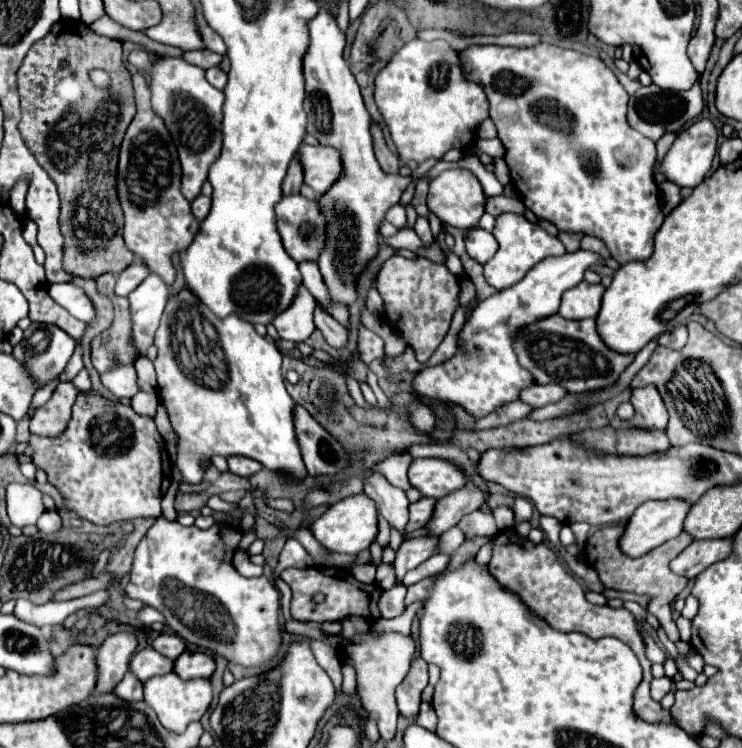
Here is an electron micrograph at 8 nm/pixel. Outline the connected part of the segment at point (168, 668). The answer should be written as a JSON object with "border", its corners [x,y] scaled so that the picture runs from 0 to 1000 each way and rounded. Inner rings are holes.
{"border":[[[194,866],[189,872],[183,872],[173,888],[173,896],[189,909],[189,912],[197,912],[199,906],[205,904],[213,904],[213,901],[224,901],[224,898],[232,898],[232,885],[224,882],[224,877],[208,872],[208,866]]]}

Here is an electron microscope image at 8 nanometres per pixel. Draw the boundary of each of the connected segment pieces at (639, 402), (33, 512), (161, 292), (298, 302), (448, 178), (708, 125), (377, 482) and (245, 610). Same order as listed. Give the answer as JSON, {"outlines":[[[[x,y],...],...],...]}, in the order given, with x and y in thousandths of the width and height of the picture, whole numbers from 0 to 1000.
{"outlines":[[[[876,513],[868,519],[852,519],[849,532],[857,553],[846,561],[844,570],[849,572],[887,572],[895,575],[900,567],[898,543],[887,527],[887,521]]],[[[13,647],[8,652],[8,674],[13,698],[24,706],[49,701],[62,682],[57,674],[57,658],[40,647]]],[[[202,366],[181,390],[173,393],[173,404],[175,404],[175,425],[178,425],[178,457],[183,465],[183,479],[197,476],[197,468],[205,463],[208,455],[208,444],[213,439],[216,422],[221,417],[224,409],[224,398],[226,398],[226,382],[208,366]]],[[[404,380],[394,406],[367,428],[377,452],[391,457],[410,457],[426,441],[423,436],[426,406],[429,404],[418,393],[418,388],[410,380]]],[[[601,227],[596,230],[590,238],[580,241],[580,254],[577,254],[577,278],[582,286],[588,286],[596,297],[620,305],[620,307],[631,307],[644,302],[650,286],[652,286],[652,273],[655,273],[655,262],[650,257],[647,243],[631,230],[631,227]]],[[[954,158],[938,160],[930,171],[925,171],[922,176],[916,176],[911,182],[898,211],[887,219],[887,233],[892,233],[898,241],[903,241],[908,246],[916,246],[919,251],[922,249],[938,251],[949,241],[951,230],[957,227],[960,211],[965,206],[965,184],[968,184],[968,174],[960,166],[960,160],[954,160]]],[[[501,631],[493,644],[491,644],[491,660],[499,663],[507,676],[509,684],[539,709],[539,714],[544,714],[544,703],[550,698],[550,666],[539,652],[531,652],[518,636],[512,636],[509,631]]],[[[213,690],[208,703],[197,711],[197,717],[189,722],[183,733],[170,794],[218,818],[224,834],[248,858],[272,864],[275,872],[286,872],[286,877],[299,877],[313,888],[329,893],[348,893],[369,882],[380,861],[383,842],[375,832],[377,791],[369,789],[369,781],[361,778],[358,770],[332,773],[318,765],[318,759],[313,757],[313,743],[323,719],[326,709],[321,711],[313,703],[288,701],[279,709],[271,709],[264,703],[251,706],[240,698],[229,698],[226,693]]]]}

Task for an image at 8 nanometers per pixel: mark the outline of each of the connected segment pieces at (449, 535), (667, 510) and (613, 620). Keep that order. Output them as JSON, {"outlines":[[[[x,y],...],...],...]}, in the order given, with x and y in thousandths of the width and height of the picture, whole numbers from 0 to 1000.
{"outlines":[[[[612,703],[612,706],[606,706],[604,711],[598,711],[598,714],[593,717],[593,725],[598,725],[598,727],[590,727],[590,738],[609,743],[609,741],[623,730],[625,714]]],[[[887,668],[887,671],[868,671],[865,676],[860,676],[852,687],[852,693],[846,695],[846,701],[841,703],[841,714],[836,717],[836,735],[849,743],[849,746],[863,746],[871,738],[881,735],[884,730],[911,719],[919,711],[919,698],[925,693],[930,674],[925,674],[922,668]]],[[[679,709],[668,717],[668,727],[666,727],[663,749],[660,749],[660,762],[674,775],[674,781],[698,791],[704,797],[704,802],[722,821],[736,826],[747,840],[752,840],[757,845],[784,845],[795,853],[827,850],[827,853],[838,856],[841,861],[846,861],[868,893],[868,906],[865,906],[865,912],[854,928],[854,952],[871,965],[914,968],[908,963],[908,957],[903,955],[903,949],[892,947],[892,941],[876,930],[876,909],[879,909],[876,888],[873,888],[873,880],[868,874],[865,850],[857,842],[857,829],[844,813],[822,813],[822,810],[795,807],[784,791],[782,778],[760,762],[760,757],[752,751],[749,741],[741,733],[736,733],[733,727],[720,730],[714,722],[704,719],[693,709]]]]}

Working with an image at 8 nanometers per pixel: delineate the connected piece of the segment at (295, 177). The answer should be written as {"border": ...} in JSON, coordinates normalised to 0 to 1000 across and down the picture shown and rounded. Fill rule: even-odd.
{"border":[[[396,211],[388,222],[388,233],[380,243],[380,259],[391,262],[391,259],[404,259],[404,249],[407,249],[407,222],[402,219],[402,214]]]}

